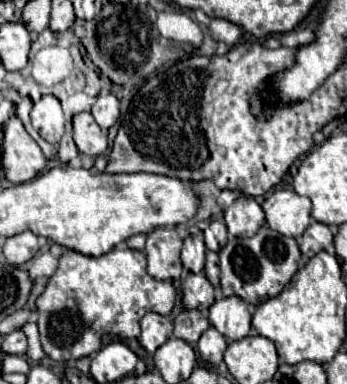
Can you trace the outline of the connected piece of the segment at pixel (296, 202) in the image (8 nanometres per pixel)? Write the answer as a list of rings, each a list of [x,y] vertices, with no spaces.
[[[278,189],[262,203],[266,223],[280,235],[298,239],[310,225],[312,203],[308,197],[300,197],[292,189]]]

